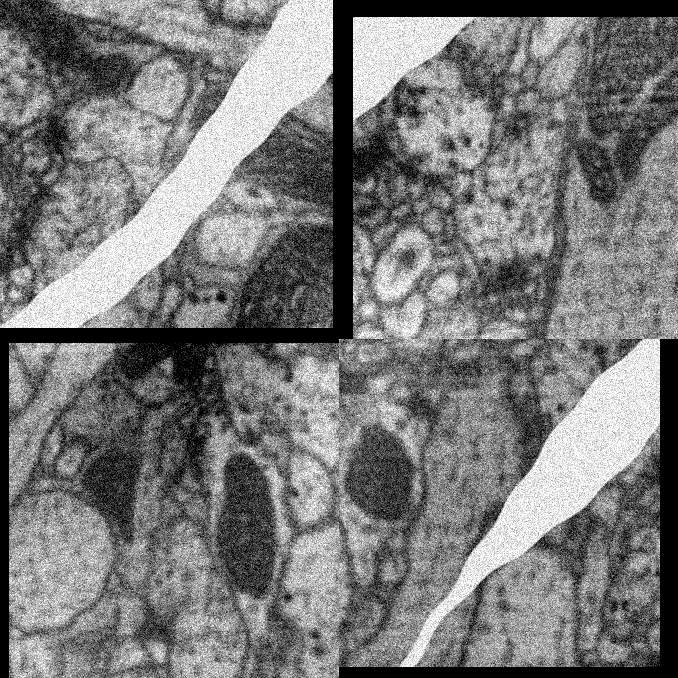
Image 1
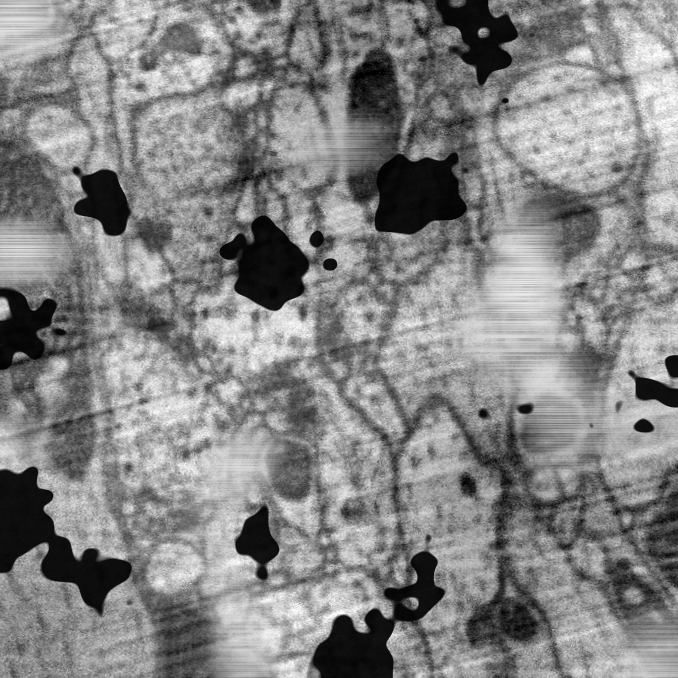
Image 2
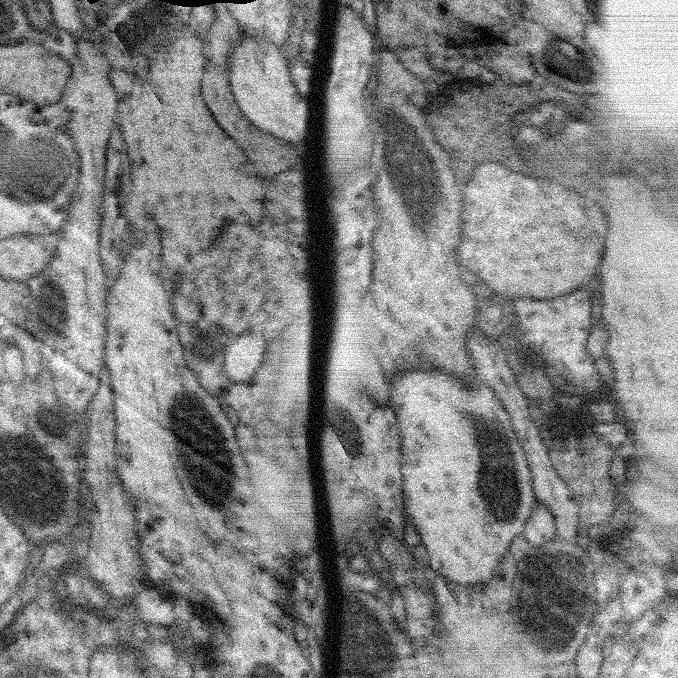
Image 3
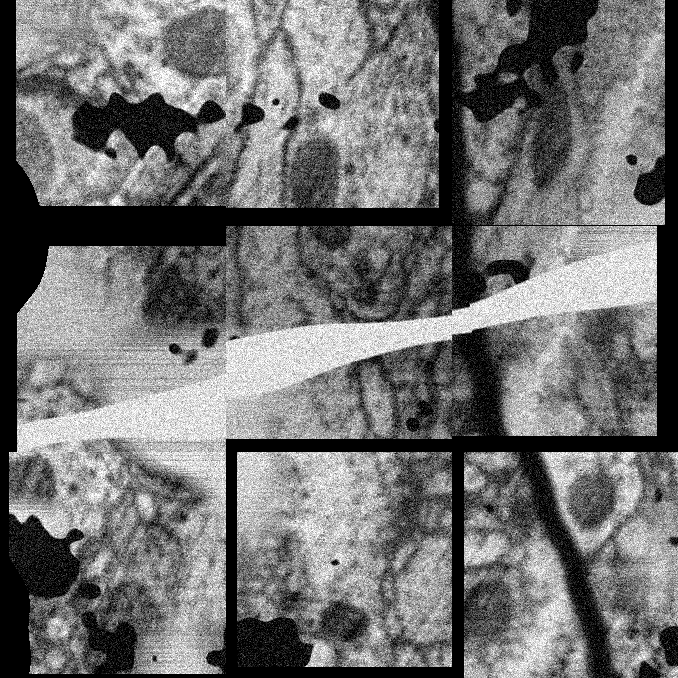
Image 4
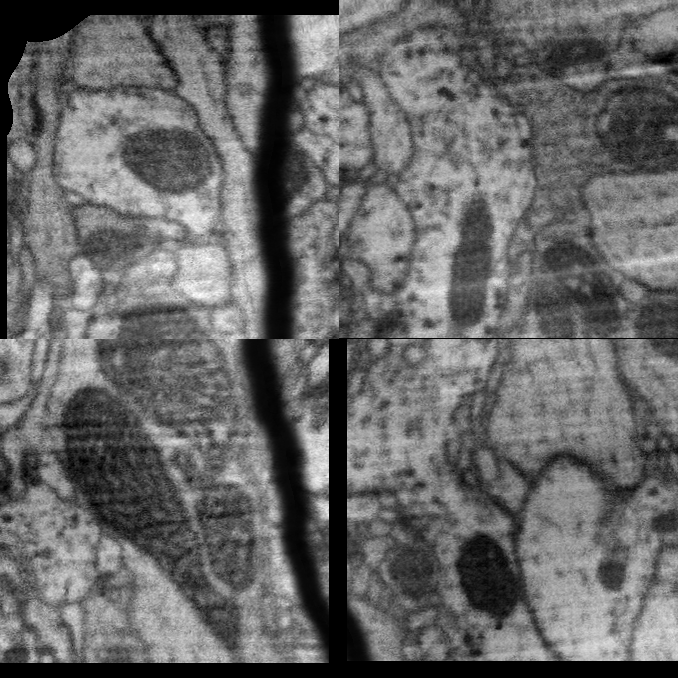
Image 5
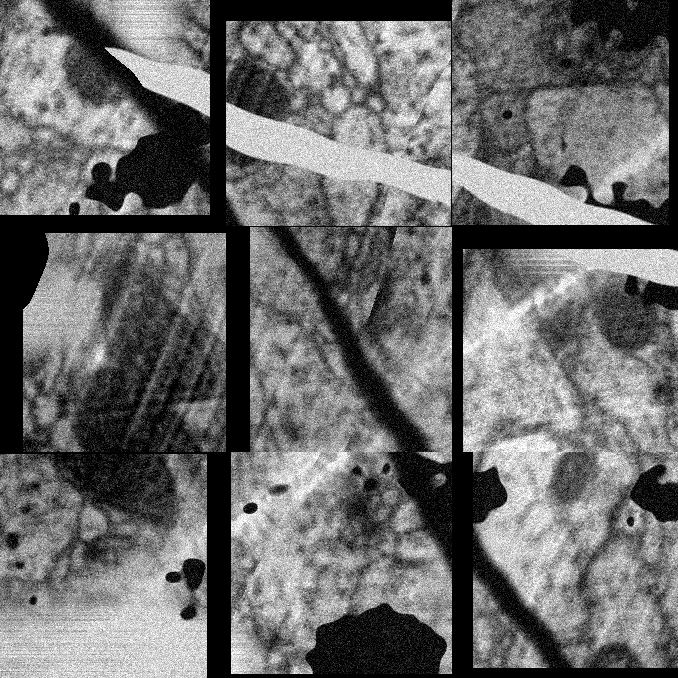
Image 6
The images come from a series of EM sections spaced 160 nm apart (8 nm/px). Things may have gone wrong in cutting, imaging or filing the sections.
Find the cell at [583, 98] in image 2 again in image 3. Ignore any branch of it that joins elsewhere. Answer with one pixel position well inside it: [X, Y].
[534, 240]

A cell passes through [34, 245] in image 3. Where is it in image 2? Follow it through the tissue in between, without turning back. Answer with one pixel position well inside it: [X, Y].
[55, 133]

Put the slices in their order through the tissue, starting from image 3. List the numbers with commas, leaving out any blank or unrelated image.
3, 4, 6, 5, 2, 1

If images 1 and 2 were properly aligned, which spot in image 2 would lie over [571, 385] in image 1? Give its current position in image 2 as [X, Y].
[360, 328]

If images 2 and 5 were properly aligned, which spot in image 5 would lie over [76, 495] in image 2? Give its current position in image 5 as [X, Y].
[240, 605]

